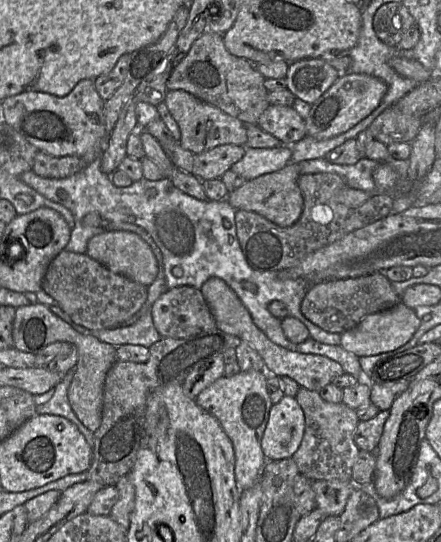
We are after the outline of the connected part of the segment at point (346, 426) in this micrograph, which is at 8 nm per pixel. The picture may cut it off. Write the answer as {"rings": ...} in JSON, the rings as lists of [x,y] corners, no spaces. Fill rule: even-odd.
{"rings":[[[300,387],[294,396],[301,406],[305,417],[305,429],[299,448],[291,457],[301,476],[314,480],[352,479],[352,467],[358,456],[359,448],[353,440],[353,433],[359,419],[356,410],[345,404],[330,403],[321,398],[317,391]]]}

